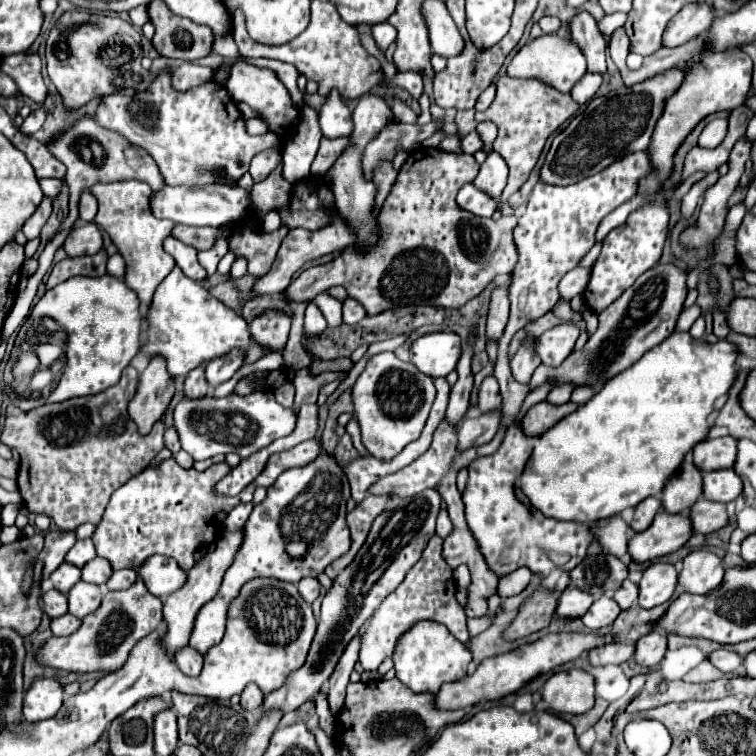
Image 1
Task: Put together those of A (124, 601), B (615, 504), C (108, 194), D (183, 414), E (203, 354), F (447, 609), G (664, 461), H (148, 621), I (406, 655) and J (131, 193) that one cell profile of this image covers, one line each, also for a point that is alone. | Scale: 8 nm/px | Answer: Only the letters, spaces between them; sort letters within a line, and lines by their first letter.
A H
B G
C J
D
E
F
I

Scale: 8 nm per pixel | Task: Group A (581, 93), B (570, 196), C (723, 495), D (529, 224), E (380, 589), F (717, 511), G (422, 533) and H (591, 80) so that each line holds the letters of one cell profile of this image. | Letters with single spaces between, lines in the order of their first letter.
A H
B D
C
E G
F

